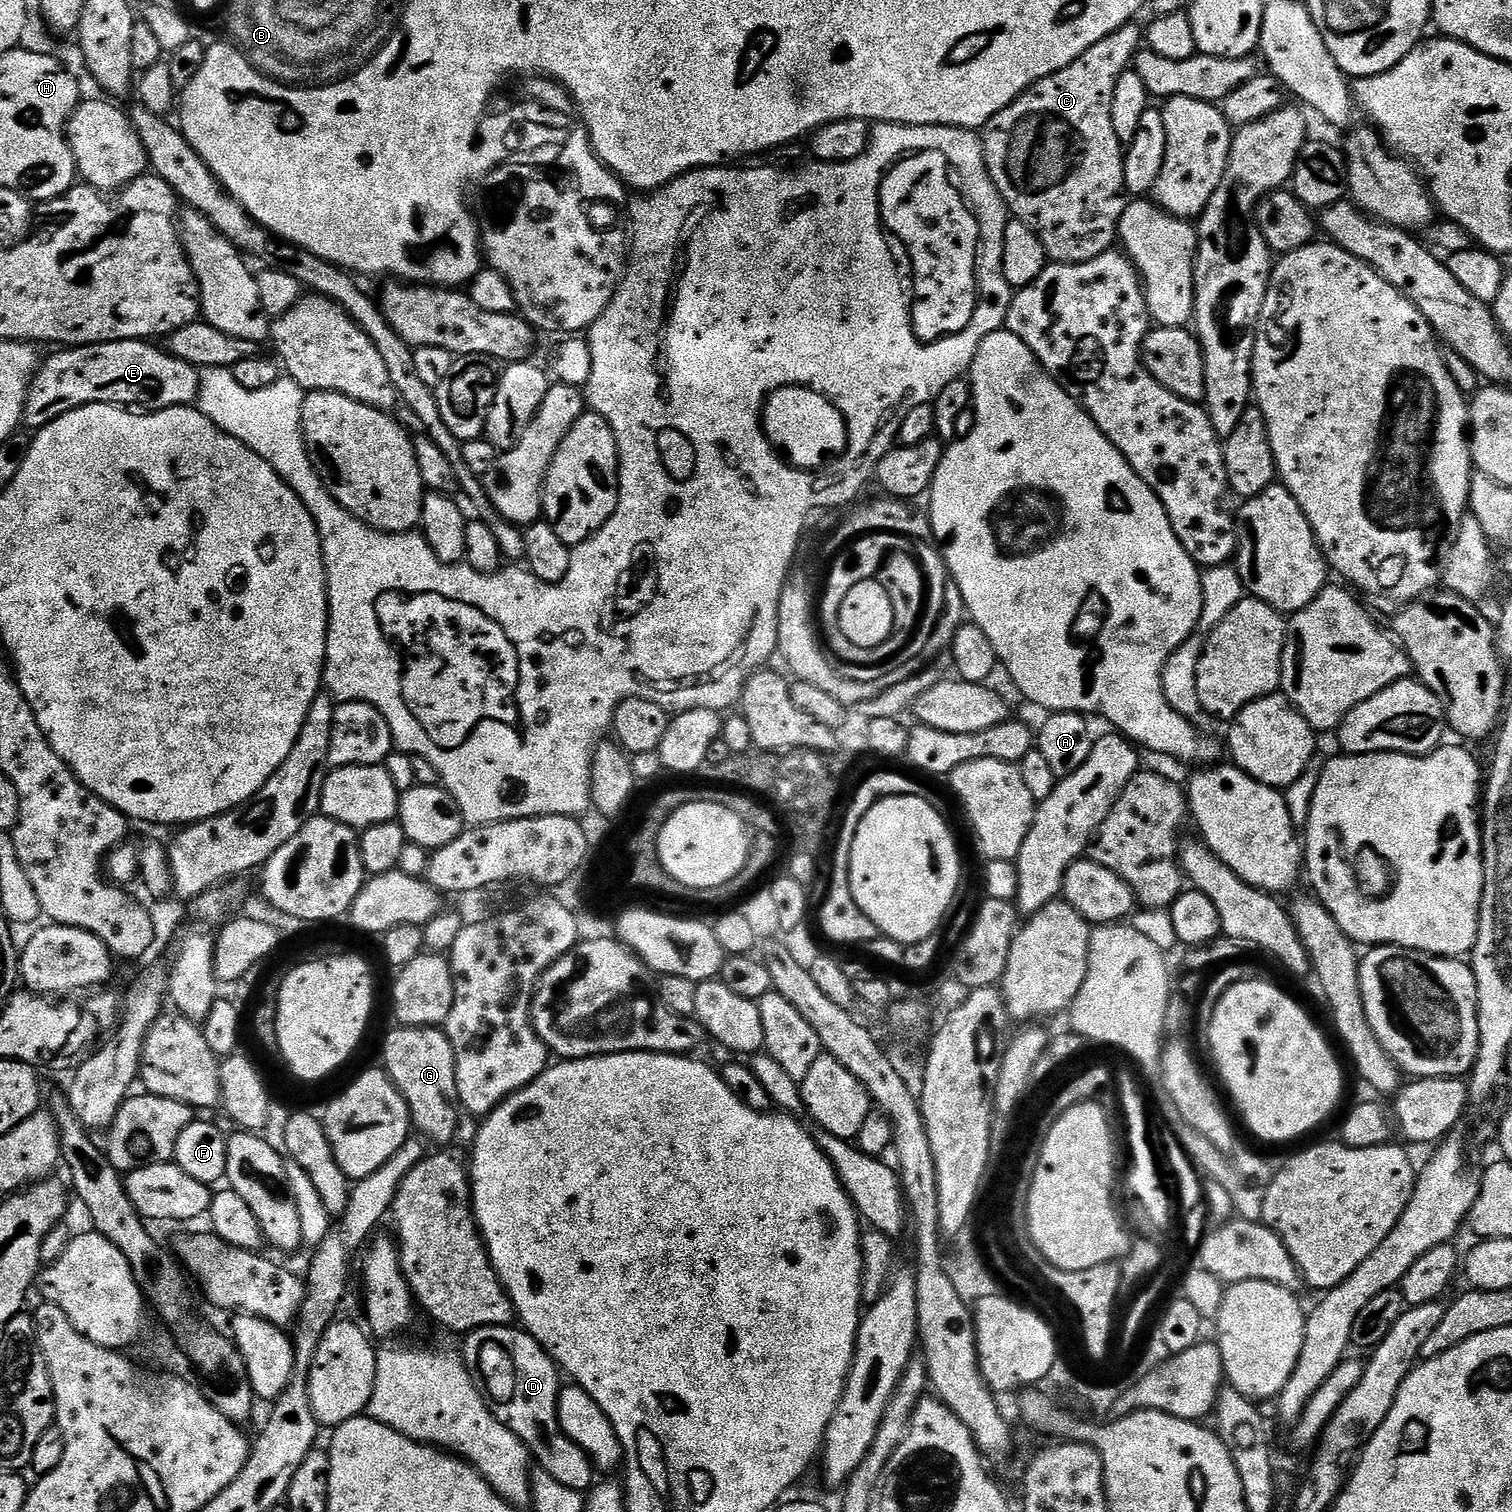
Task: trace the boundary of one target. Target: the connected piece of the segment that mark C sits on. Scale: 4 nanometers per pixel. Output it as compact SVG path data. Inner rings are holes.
M1136 22L1123 24L1114 34L1094 42L1094 46L1090 46L1090 50L1086 50L1077 60L1070 62L1070 66L1066 66L1062 70L1042 78L1034 86L1030 86L1010 106L1006 106L1006 110L994 114L994 118L990 118L990 122L982 129L984 161L994 186L1000 192L1009 213L1026 226L1030 226L1030 230L1034 230L1034 234L1038 234L1049 261L1061 264L1090 262L1101 256L1103 252L1109 251L1117 243L1120 219L1126 207L1126 193L1124 191L1124 154L1126 148L1120 143L1118 134L1114 134L1114 121L1110 118L1110 106L1114 102L1114 86L1118 86L1118 78L1123 72L1129 71L1137 52L1141 51L1142 28L1139 28L1138 25L1139 23Z

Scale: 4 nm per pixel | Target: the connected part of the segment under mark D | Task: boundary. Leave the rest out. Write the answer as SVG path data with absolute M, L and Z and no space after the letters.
M520 1326L479 1328L467 1333L463 1340L464 1364L494 1418L528 1447L529 1456L550 1478L569 1490L591 1492L598 1480L598 1469L586 1450L565 1434L558 1418L562 1372L556 1361Z

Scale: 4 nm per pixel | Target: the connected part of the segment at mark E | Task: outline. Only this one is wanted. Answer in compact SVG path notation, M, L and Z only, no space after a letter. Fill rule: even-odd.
M115 340L114 342L106 342L105 344L81 344L79 346L68 346L63 350L56 350L52 357L45 359L37 368L35 376L32 378L32 384L28 387L28 400L24 404L23 423L29 424L32 430L45 428L50 422L54 422L54 418L58 418L62 414L66 414L70 410L78 410L87 404L114 404L117 406L140 406L136 404L145 404L145 409L159 410L162 408L187 408L197 403L200 394L200 369L192 364L182 362L177 356L165 350L163 347L155 348L155 343L147 340Z

